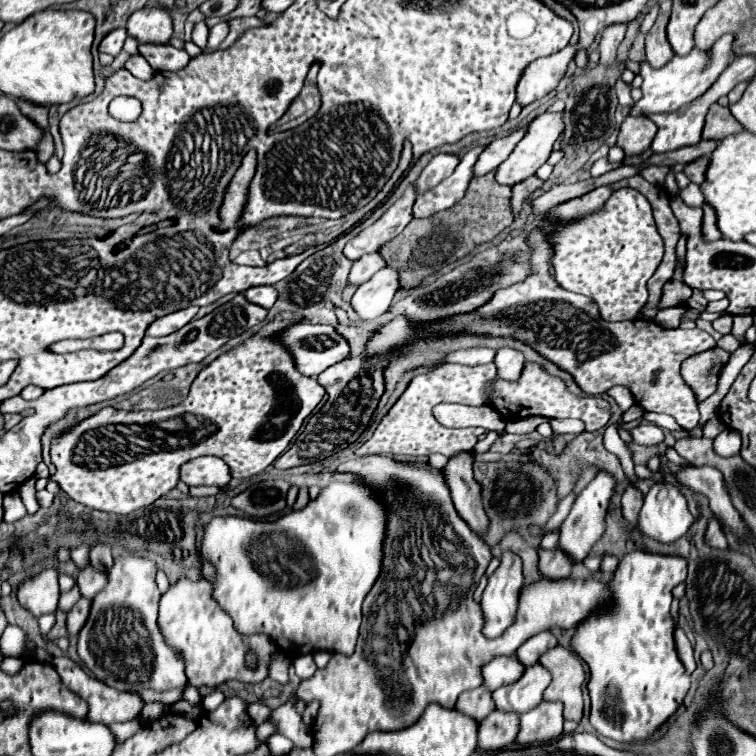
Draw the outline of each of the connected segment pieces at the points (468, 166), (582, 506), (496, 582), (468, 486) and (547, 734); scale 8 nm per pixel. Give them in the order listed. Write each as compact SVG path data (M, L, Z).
M484 146L468 150L462 156L462 160L460 160L460 164L452 176L442 180L436 188L418 196L416 204L414 204L414 218L428 218L440 210L448 210L458 200L462 200L466 186L472 180L472 166L474 166L474 162L482 150L484 150Z
M598 470L594 480L578 494L578 498L576 498L570 513L561 524L558 546L564 552L568 552L576 562L582 562L588 556L590 548L602 538L602 534L604 534L604 520L608 516L608 502L612 500L614 490L616 490L616 478L610 472L606 472L606 470Z
M504 550L500 558L500 566L488 578L488 586L482 594L482 612L486 618L484 636L496 638L512 624L518 604L520 588L524 586L522 576L522 558L512 554L512 550Z
M470 450L452 456L444 468L444 478L448 480L456 512L476 534L484 534L488 528L488 516L480 502L480 486L472 476L472 462L474 452Z
M542 702L534 710L520 716L520 732L516 744L532 744L554 740L562 734L562 704Z

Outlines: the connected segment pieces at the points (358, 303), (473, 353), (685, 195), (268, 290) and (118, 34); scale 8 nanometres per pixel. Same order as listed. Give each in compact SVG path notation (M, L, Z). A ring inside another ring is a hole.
M386 266L378 270L368 282L358 286L350 304L362 320L376 320L390 308L396 290L398 290L396 270Z
M472 348L472 350L458 350L448 356L448 362L466 364L466 366L478 366L478 364L490 364L494 360L496 352L490 348Z
M688 184L684 190L680 190L678 194L682 198L682 202L686 202L688 206L698 206L702 208L704 206L704 196L700 192L700 188L696 184Z
M254 286L254 288L248 288L244 292L246 300L252 302L252 304L258 304L262 308L272 308L272 304L276 302L276 288L274 286Z
M118 28L118 30L112 30L100 44L100 52L106 52L106 54L112 54L112 56L118 56L122 46L124 46L124 40L126 40L126 30L124 28Z

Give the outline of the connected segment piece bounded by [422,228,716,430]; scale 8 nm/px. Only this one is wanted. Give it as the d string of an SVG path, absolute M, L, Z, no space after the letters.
M534 228L528 234L526 246L528 246L528 254L530 254L530 274L524 280L520 280L508 288L500 288L500 292L494 292L494 296L492 296L492 300L488 300L488 304L482 304L480 308L476 308L472 312L424 322L422 332L430 334L430 338L434 338L434 336L442 338L442 336L454 336L454 334L482 334L482 336L492 336L492 338L512 336L516 340L522 340L530 348L534 348L540 356L544 356L558 368L572 374L574 382L586 394L602 394L610 386L622 384L622 386L630 388L636 402L646 412L670 414L684 430L696 428L698 420L700 420L698 400L696 400L696 394L692 392L692 388L688 388L688 384L684 384L684 378L680 374L680 364L688 356L716 346L714 338L704 330L668 330L650 320L634 318L628 322L606 322L600 318L596 302L592 302L590 298L586 298L582 294L572 294L572 292L564 290L554 280L554 276L552 276L552 242L548 240L548 234L542 228Z

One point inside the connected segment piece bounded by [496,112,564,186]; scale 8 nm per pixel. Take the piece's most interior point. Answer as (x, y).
(532, 151)

